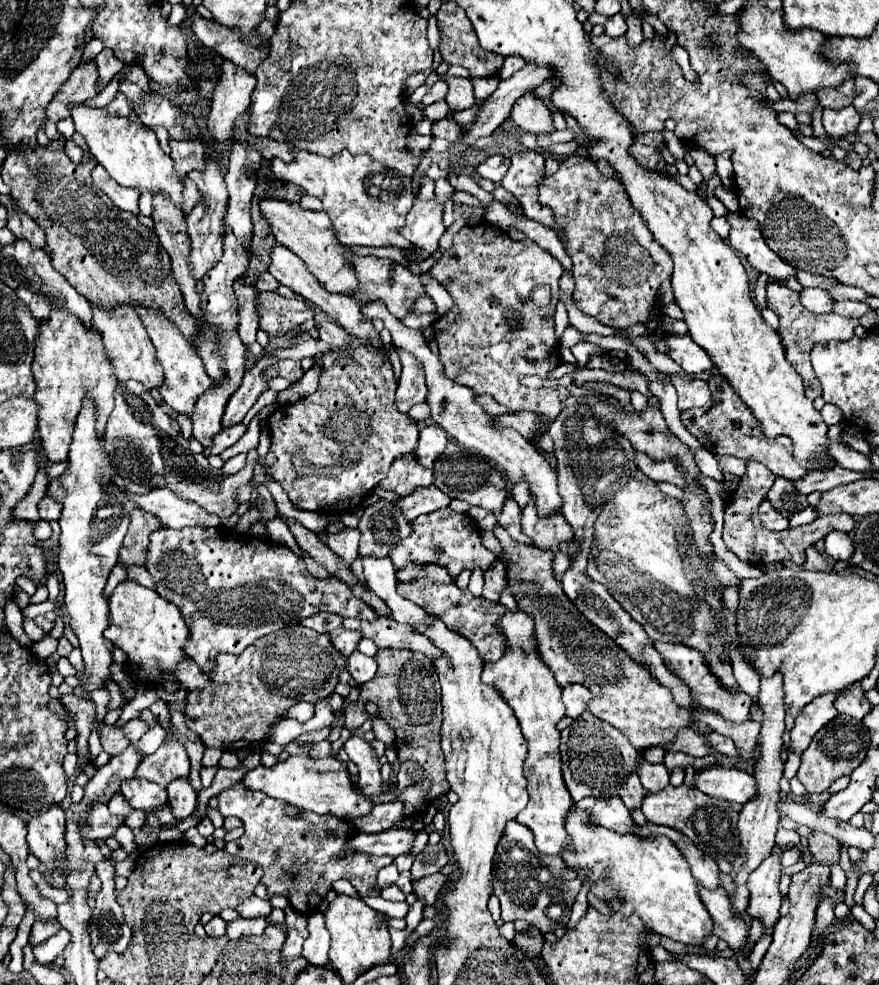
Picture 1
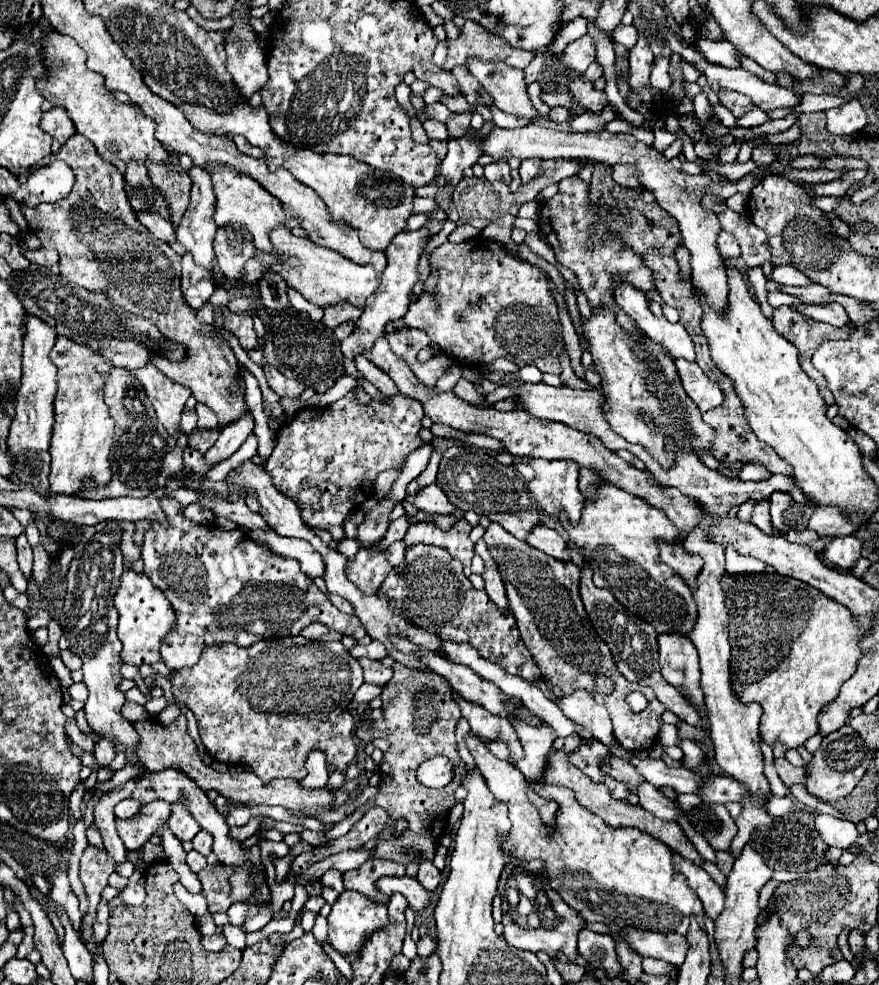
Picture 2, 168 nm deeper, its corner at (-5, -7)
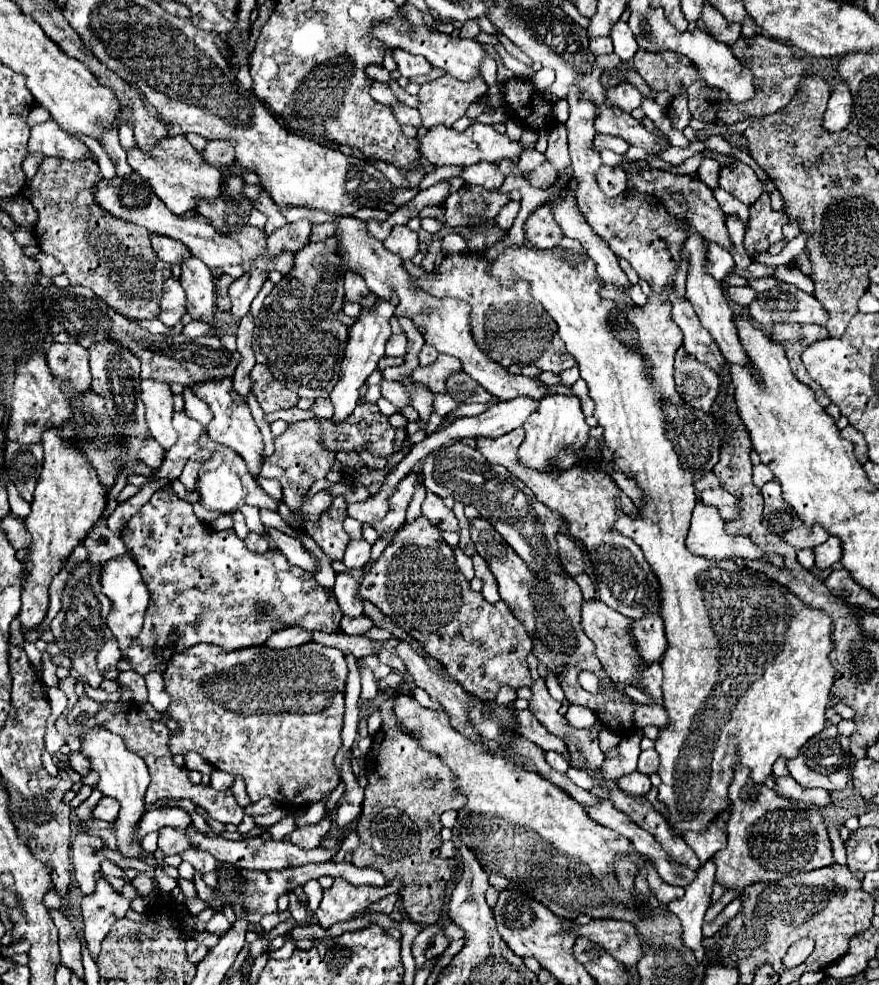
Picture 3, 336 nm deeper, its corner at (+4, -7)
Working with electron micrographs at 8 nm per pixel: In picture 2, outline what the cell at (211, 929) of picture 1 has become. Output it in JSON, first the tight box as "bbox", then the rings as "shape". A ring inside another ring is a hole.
{"bbox":[201,934,227,952],"shape":[[[223,934],[203,936],[203,938],[201,938],[201,942],[203,942],[203,946],[205,946],[205,948],[209,948],[209,950],[213,950],[213,952],[219,952],[219,950],[223,950],[223,948],[227,946],[227,940],[225,940],[225,936],[223,936]]]}

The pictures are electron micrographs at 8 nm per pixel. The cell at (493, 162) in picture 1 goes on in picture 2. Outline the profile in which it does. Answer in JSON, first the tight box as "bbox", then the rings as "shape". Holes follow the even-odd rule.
{"bbox":[485,160,511,184],"shape":[[[499,160],[499,162],[493,162],[493,164],[485,166],[485,178],[489,182],[499,180],[499,182],[509,184],[511,182],[511,174],[509,172],[511,172],[511,168],[509,168],[509,164],[505,160]]]}

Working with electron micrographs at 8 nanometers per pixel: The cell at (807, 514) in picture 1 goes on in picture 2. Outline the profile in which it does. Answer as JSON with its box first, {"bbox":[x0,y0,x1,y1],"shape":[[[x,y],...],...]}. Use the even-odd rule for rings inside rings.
{"bbox":[785,530,817,544],"shape":[[[789,530],[785,538],[795,544],[809,544],[811,540],[817,538],[817,534],[815,534],[815,530]]]}

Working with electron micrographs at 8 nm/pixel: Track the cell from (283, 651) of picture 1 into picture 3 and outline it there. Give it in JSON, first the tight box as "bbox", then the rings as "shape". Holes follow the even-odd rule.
{"bbox":[164,642,348,810],"shape":[[[308,642],[298,648],[290,648],[290,650],[264,650],[262,646],[256,646],[250,650],[236,650],[234,654],[230,654],[218,646],[198,644],[198,646],[190,646],[184,652],[176,652],[166,668],[166,674],[164,674],[164,690],[170,694],[168,716],[180,724],[178,732],[170,734],[170,740],[168,740],[170,752],[172,754],[196,752],[204,760],[208,760],[214,768],[228,772],[232,776],[242,776],[242,780],[246,784],[246,792],[252,802],[258,802],[260,798],[268,796],[276,802],[276,806],[282,806],[288,810],[300,810],[310,804],[316,804],[316,802],[324,800],[324,796],[330,794],[340,784],[340,772],[334,766],[334,756],[342,748],[340,732],[342,732],[342,716],[344,716],[346,676],[348,676],[348,668],[346,668],[344,654],[338,648],[328,648],[328,646],[322,646],[316,642]],[[300,682],[308,682],[308,690],[302,694],[300,694]]]}

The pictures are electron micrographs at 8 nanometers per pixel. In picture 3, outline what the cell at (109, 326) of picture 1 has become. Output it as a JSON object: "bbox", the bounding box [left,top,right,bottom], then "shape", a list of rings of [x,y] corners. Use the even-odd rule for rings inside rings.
{"bbox":[142,380,176,450],"shape":[[[142,380],[142,402],[146,406],[146,422],[152,436],[160,442],[164,450],[170,450],[176,444],[176,430],[172,428],[172,392],[166,382]]]}

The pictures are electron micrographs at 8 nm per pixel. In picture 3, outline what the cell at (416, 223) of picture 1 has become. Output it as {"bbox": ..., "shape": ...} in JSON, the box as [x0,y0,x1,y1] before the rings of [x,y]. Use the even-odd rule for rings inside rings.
{"bbox":[330,300,396,422],"shape":[[[380,300],[376,302],[376,306],[368,312],[362,312],[356,322],[350,326],[350,340],[346,346],[346,354],[342,360],[342,368],[340,368],[340,378],[334,386],[334,390],[330,392],[330,400],[334,404],[334,414],[332,420],[344,422],[356,408],[358,398],[360,398],[360,386],[366,382],[366,378],[378,368],[378,360],[384,356],[384,344],[390,338],[390,326],[388,320],[394,316],[396,304],[394,302],[386,302]]]}

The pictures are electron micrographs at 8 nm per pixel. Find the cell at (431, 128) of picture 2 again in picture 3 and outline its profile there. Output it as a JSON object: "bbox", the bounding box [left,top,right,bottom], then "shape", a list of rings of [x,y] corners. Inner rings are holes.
{"bbox":[392,104,422,128],"shape":[[[396,104],[396,106],[392,106],[392,114],[396,116],[396,120],[400,124],[414,124],[416,128],[422,124],[420,122],[420,114],[418,114],[416,108],[408,108],[404,104]]]}

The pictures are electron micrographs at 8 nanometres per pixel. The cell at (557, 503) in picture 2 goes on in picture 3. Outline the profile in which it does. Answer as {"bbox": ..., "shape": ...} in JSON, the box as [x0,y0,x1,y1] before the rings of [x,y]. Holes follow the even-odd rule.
{"bbox":[520,394,590,470],"shape":[[[554,394],[540,400],[538,412],[530,414],[530,418],[524,422],[524,430],[526,440],[520,446],[522,464],[534,470],[546,470],[546,466],[550,466],[548,462],[554,458],[562,458],[562,466],[570,466],[570,462],[574,462],[574,458],[578,456],[578,450],[586,446],[590,426],[584,422],[582,402],[578,396]]]}

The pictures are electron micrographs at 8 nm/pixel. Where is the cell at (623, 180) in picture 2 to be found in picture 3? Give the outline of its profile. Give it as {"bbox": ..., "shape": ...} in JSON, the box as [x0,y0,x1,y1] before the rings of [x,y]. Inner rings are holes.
{"bbox":[596,166,626,196],"shape":[[[600,166],[596,172],[596,182],[606,196],[618,196],[626,190],[626,174],[622,166]]]}

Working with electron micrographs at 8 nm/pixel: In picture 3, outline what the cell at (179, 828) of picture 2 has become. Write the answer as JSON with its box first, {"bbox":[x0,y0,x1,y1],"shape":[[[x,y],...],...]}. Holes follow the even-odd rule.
{"bbox":[158,828,190,856],"shape":[[[170,828],[160,830],[158,850],[162,850],[164,854],[174,856],[174,854],[182,854],[188,848],[190,848],[190,844],[186,842],[186,834],[182,830],[170,830]]]}

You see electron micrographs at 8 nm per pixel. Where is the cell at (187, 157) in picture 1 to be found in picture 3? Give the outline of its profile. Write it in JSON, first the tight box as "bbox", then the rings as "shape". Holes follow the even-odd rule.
{"bbox":[182,256,216,330],"shape":[[[190,256],[182,262],[182,288],[186,290],[186,312],[192,316],[192,320],[208,324],[212,330],[216,328],[214,322],[214,276],[210,268],[196,256]]]}

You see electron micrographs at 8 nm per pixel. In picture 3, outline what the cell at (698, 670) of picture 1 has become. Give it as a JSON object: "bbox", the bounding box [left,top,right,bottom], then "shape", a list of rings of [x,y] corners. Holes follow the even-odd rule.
{"bbox":[630,614,666,662],"shape":[[[646,614],[630,624],[634,648],[648,662],[660,662],[666,650],[664,622],[658,614]]]}

